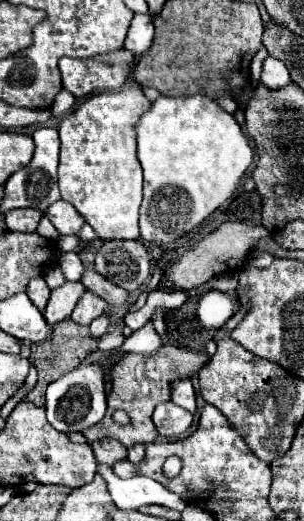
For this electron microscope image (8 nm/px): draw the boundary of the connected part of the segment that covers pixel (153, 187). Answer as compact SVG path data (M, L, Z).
M203 95L159 97L139 119L137 155L145 173L139 213L141 239L163 247L221 207L253 163L253 149L235 117Z

